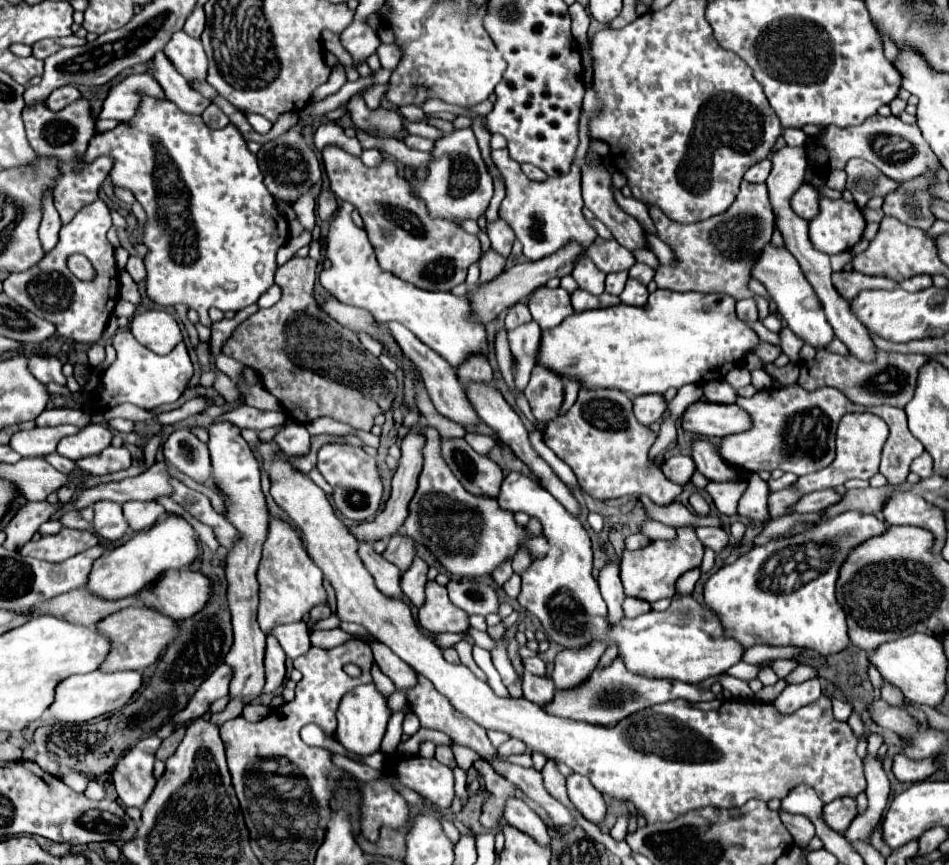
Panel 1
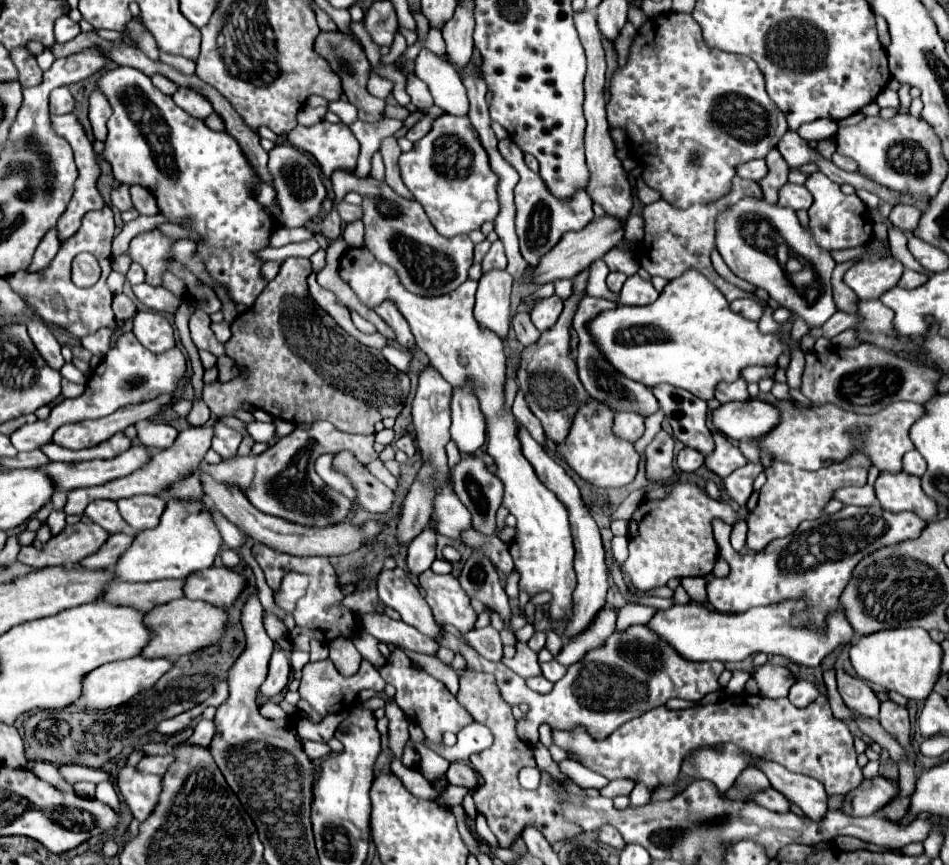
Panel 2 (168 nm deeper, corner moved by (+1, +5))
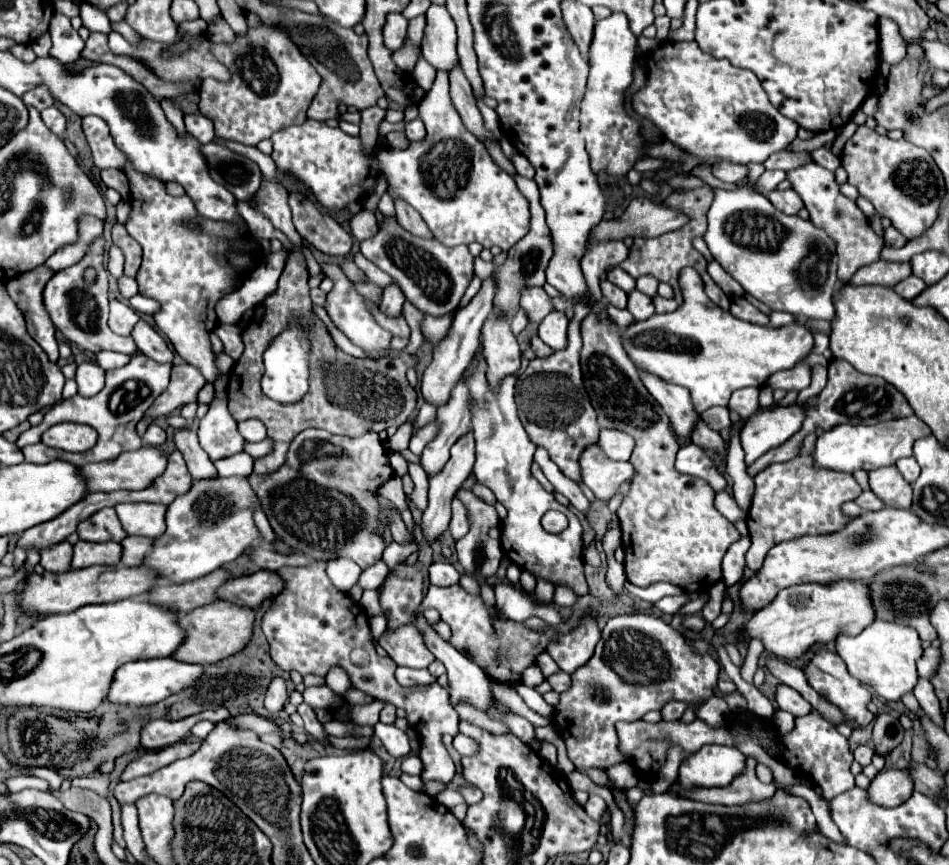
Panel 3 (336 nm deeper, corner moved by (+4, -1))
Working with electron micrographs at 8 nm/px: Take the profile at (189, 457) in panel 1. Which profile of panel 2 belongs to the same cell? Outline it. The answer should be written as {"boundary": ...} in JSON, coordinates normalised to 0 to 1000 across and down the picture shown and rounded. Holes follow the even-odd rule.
{"boundary":[[[149,486],[142,490],[144,495],[144,506],[149,509],[151,516],[159,516],[159,518],[178,518],[184,513],[187,509],[187,497],[178,490],[165,490],[159,486]]]}

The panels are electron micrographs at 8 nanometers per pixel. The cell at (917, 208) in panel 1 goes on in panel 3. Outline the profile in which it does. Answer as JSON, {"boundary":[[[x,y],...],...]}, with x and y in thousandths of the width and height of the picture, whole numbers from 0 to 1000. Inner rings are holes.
{"boundary":[[[938,261],[938,264],[932,266],[932,282],[940,284],[940,287],[950,287],[955,282],[955,275],[950,275],[948,268]]]}

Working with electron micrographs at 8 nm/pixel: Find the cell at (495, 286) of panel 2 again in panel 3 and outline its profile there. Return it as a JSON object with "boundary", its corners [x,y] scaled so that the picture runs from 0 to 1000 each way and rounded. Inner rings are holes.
{"boundary":[[[516,363],[506,384],[510,414],[514,421],[512,439],[518,451],[525,449],[529,437],[544,435],[548,428],[548,400],[537,382],[537,372]]]}

